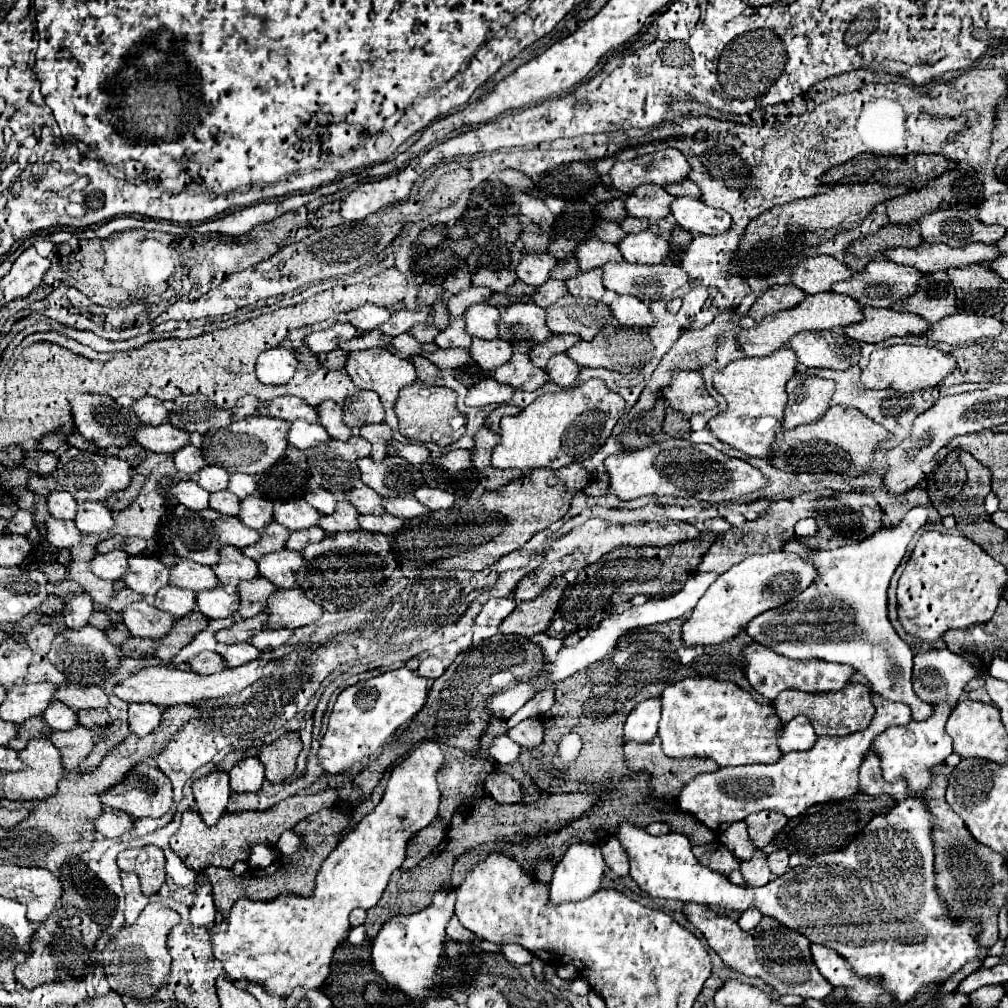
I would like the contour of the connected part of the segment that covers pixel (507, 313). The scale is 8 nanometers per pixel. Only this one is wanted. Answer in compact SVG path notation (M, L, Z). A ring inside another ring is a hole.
M513 304L501 314L499 338L513 344L519 352L527 352L537 344L547 342L551 336L547 312L537 304Z

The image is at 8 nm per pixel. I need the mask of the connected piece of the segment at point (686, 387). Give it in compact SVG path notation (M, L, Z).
M675 372L673 384L663 390L663 398L687 418L719 406L707 392L699 372Z

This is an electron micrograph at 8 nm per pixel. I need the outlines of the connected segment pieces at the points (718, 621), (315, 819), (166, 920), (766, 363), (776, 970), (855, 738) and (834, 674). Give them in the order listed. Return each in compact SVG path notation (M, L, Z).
M777 552L777 554L751 556L733 566L731 570L727 570L725 574L721 574L709 586L709 590L701 596L701 600L693 608L691 616L683 622L681 640L685 646L723 644L735 638L741 630L745 630L745 626L759 614L783 606L795 596L799 596L799 592L805 590L815 576L817 570L813 568L813 562L797 554Z
M331 808L331 810L321 810L313 816L307 816L301 820L293 830L303 836L303 846L293 854L293 856L281 856L277 858L271 866L267 868L249 868L243 876L235 876L231 870L225 868L207 868L203 872L205 880L213 888L213 902L215 908L221 916L227 916L231 912L233 904L239 898L249 898L249 900L273 900L279 894L295 894L295 896L311 896L315 890L315 878L325 862L325 858L335 850L339 844L341 832L347 828L351 820L351 812L345 808Z
M161 902L149 904L137 918L135 924L123 926L109 942L103 952L103 964L107 972L107 980L115 992L121 996L131 996L137 1000L151 1000L155 992L167 984L171 972L171 956L167 950L167 938L175 924L179 924L181 916L163 906Z
M777 350L763 358L741 358L727 364L727 368L713 374L713 384L727 400L727 410L709 422L715 436L745 452L747 456L771 456L775 436L783 430L781 420L787 404L785 384L797 372L797 356L793 350Z
M685 904L683 912L703 932L709 946L719 954L719 958L731 970L745 974L749 978L761 978L779 996L795 994L803 998L823 1000L831 992L831 984L817 972L817 968L811 962L809 956L811 942L805 940L805 936L799 936L797 932L791 932L785 926L773 924L773 920L765 920L765 918L761 920L755 932L747 934L739 928L737 922L731 922L725 916L721 920L715 920L717 916L709 908L699 904Z
M871 696L877 708L873 722L863 732L847 736L819 736L813 748L805 752L783 754L775 764L747 764L747 766L727 766L713 774L703 774L685 784L679 794L679 806L683 812L693 814L701 824L713 832L727 830L729 824L743 820L751 812L775 810L787 818L803 814L809 806L821 802L833 802L843 798L853 798L859 794L859 766L865 760L873 736L881 734L887 726L909 724L913 720L911 708L907 704L885 702Z
M753 642L749 648L745 648L745 660L747 660L747 678L751 682L751 686L765 698L769 698L771 702L779 696L779 692L787 690L787 688L797 688L803 692L831 692L831 690L839 690L841 686L845 686L849 682L849 676L855 672L849 666L843 664L831 664L831 662L823 662L823 660L791 660L785 656L775 654L773 650Z

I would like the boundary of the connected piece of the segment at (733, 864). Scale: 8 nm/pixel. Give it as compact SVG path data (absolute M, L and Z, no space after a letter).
M711 842L705 846L693 846L693 854L703 866L707 866L713 872L719 872L723 876L729 876L733 870L741 868L741 862L721 842Z

